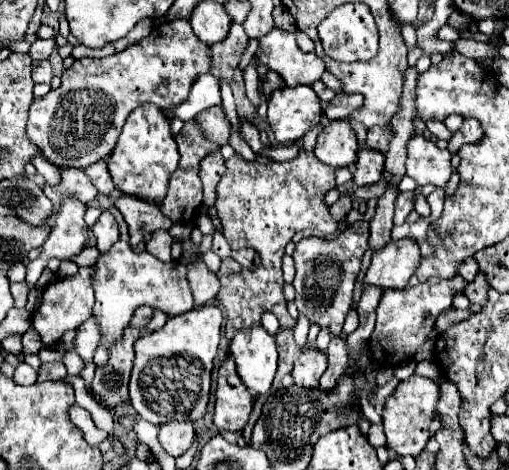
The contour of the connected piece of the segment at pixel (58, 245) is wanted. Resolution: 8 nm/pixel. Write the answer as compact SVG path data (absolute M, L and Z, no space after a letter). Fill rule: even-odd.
M62 198L62 206L54 214L56 226L52 226L52 232L42 246L42 254L26 266L24 282L30 286L28 290L32 290L32 286L38 282L50 258L56 256L60 260L70 260L70 256L78 254L88 244L88 226L84 222L84 212L86 204L80 200Z

